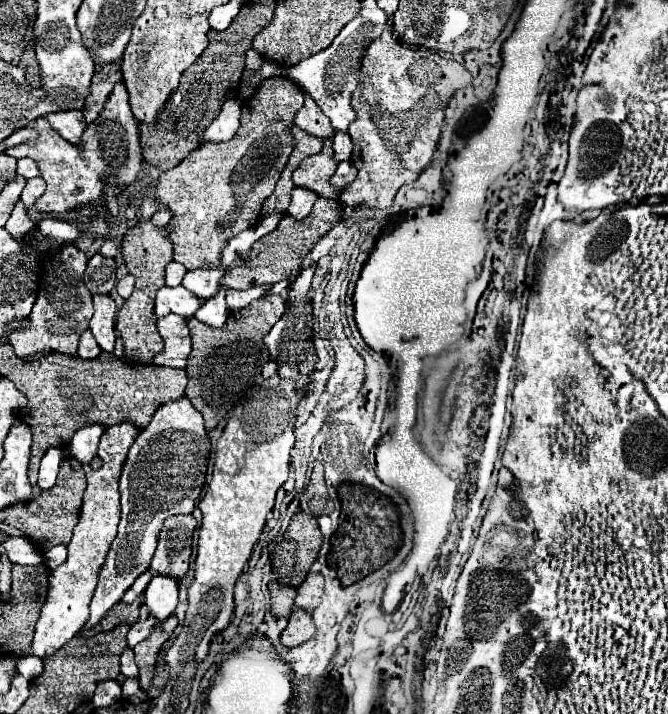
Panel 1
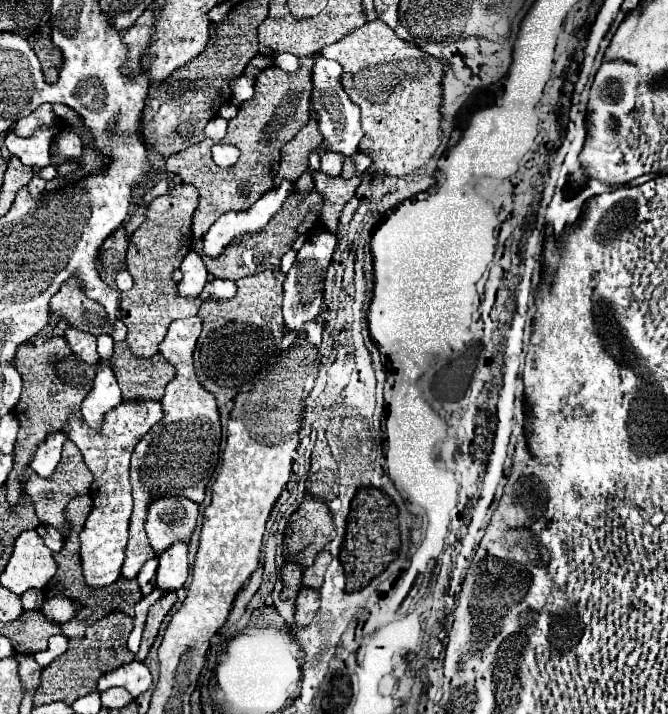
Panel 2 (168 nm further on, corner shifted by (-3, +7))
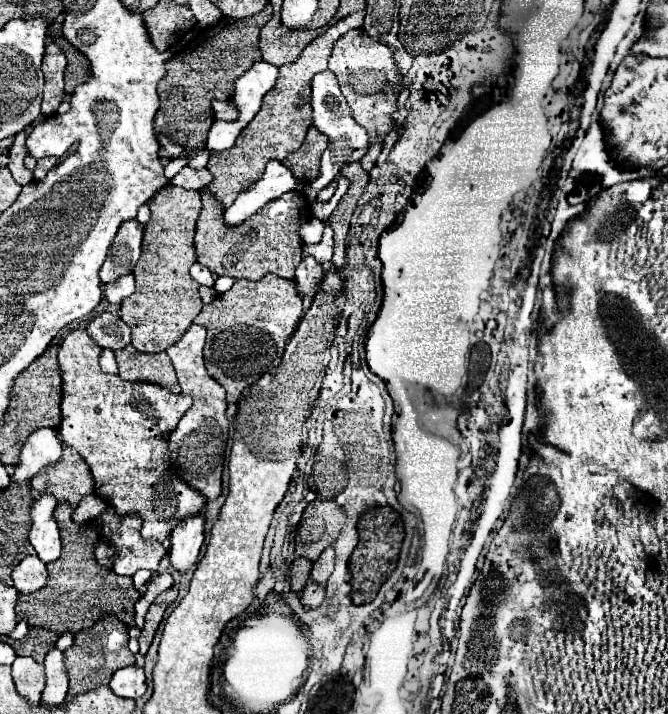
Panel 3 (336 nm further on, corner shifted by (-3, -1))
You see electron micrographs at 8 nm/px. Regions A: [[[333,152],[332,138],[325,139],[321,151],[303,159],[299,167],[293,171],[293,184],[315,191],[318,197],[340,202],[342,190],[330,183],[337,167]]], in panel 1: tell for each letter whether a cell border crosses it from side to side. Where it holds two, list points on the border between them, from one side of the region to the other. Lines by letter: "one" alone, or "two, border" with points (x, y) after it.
A: one

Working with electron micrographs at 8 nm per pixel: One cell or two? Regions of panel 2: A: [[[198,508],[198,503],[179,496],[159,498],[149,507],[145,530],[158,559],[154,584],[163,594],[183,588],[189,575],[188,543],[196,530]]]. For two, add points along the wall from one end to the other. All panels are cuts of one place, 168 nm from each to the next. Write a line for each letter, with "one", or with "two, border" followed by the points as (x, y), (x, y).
A: two, border (187, 543), (184, 540), (177, 540), (157, 555)

